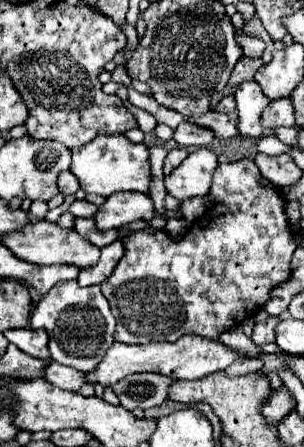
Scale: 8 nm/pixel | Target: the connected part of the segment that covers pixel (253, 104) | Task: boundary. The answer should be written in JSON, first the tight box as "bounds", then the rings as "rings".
{"bounds":[237,79,269,137],"rings":[[[255,79],[243,81],[237,91],[237,109],[239,109],[239,133],[245,137],[261,137],[263,129],[259,125],[261,111],[269,105],[269,99],[263,95],[261,87],[257,85]]]}

